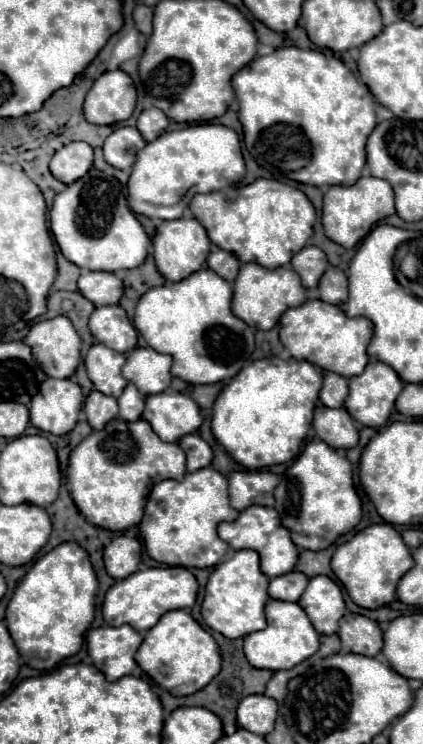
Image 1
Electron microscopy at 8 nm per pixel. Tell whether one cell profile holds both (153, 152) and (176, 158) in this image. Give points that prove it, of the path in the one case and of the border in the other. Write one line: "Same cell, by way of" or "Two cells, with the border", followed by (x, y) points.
Same cell, by way of (164, 156)

